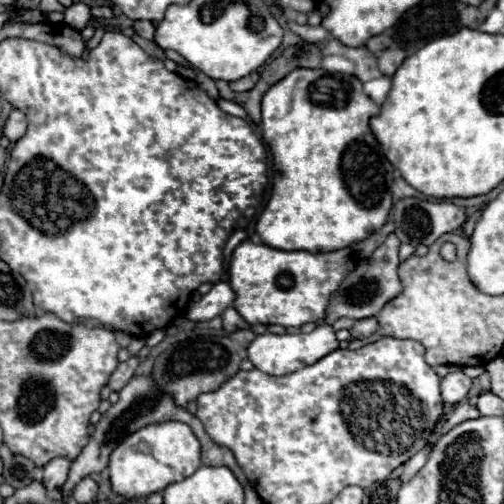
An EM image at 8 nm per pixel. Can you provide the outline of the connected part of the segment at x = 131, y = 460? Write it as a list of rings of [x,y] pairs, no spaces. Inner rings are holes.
[[[167,421],[161,425],[149,425],[145,429],[131,433],[111,453],[111,461],[107,467],[111,487],[117,495],[125,499],[159,493],[167,485],[193,475],[201,467],[199,453],[201,453],[201,445],[185,423]]]

